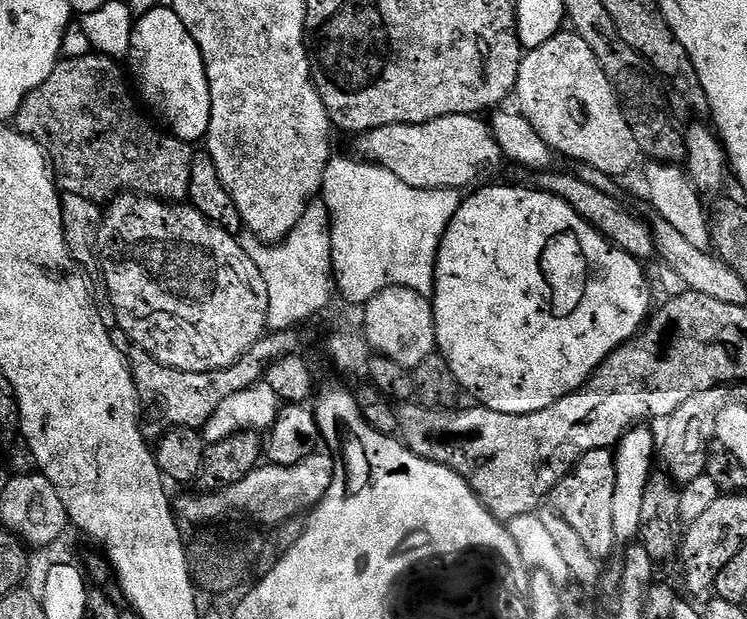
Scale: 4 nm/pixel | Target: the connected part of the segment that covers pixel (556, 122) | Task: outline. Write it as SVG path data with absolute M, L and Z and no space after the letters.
M562 30L550 42L531 49L521 59L514 100L520 103L520 115L527 118L530 126L538 130L540 137L557 155L562 154L583 167L596 169L613 178L621 178L641 159L640 147L621 112L610 80L606 78L590 46L571 30Z

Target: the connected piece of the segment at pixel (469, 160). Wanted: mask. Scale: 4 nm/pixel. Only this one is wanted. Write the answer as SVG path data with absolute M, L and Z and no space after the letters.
M476 114L447 116L431 120L428 124L382 126L378 130L363 133L359 140L359 155L365 161L398 174L406 186L415 188L468 190L488 167L496 168L502 164L500 147L489 121Z

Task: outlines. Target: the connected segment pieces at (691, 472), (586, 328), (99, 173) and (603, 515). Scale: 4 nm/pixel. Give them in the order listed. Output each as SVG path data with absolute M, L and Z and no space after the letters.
M717 386L710 390L702 390L694 394L694 398L686 398L674 414L663 421L664 429L658 432L658 456L664 459L663 467L677 485L683 486L694 482L694 478L704 475L708 447L716 438L716 422L718 410L722 410L730 402L730 392L727 387Z
M500 184L497 188L477 187L471 194L460 201L458 210L446 230L440 243L436 259L436 287L431 297L434 326L436 327L436 346L443 356L454 378L476 400L481 408L498 410L498 414L534 414L546 410L570 392L588 382L588 377L619 344L631 340L644 327L653 311L652 292L648 289L648 280L644 277L645 265L635 260L630 254L616 248L598 230L594 230L562 198L542 192L535 187L511 188Z
M99 54L73 60L61 59L50 78L46 78L42 86L24 99L14 118L14 127L44 151L61 193L97 202L111 201L112 197L125 192L135 192L165 202L187 201L193 149L188 149L191 147L185 141L176 139L167 131L156 132L155 126L136 109L133 89L130 84L128 89L120 67L112 57Z
M613 449L590 450L558 481L550 493L551 503L558 514L582 538L586 550L597 558L605 558L617 547L614 538L613 503L616 481L616 454Z

